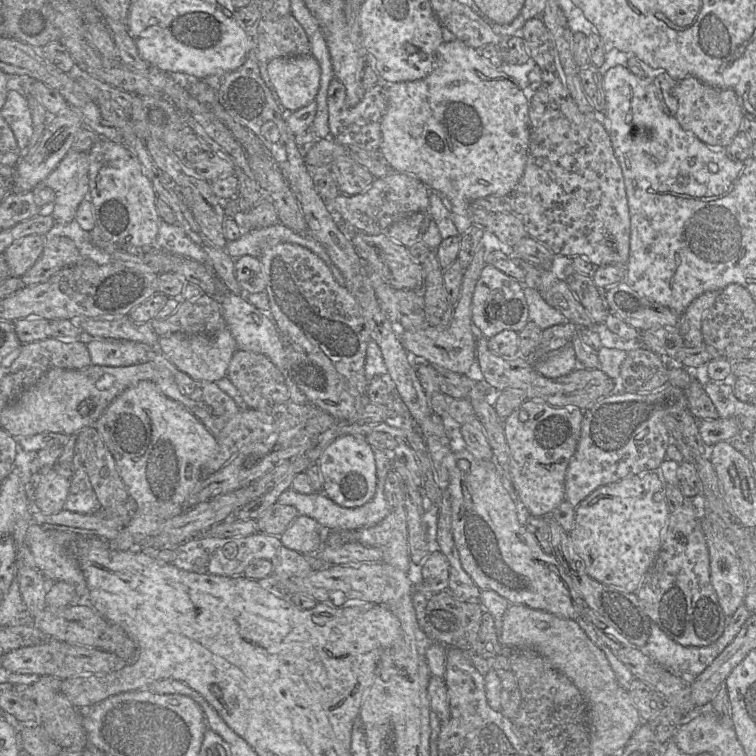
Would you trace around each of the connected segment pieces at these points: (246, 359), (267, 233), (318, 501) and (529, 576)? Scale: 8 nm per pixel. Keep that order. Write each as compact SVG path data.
M240 349L236 350L230 360L226 376L250 409L263 410L289 400L284 373L263 354Z
M280 222L243 232L237 240L228 241L224 250L233 259L244 255L260 257L267 249L280 243L298 244L309 249L326 263L335 281L345 287L345 280L341 271L333 264L321 243L307 231L305 233L296 233Z
M373 448L376 464L376 489L373 497L364 505L355 508L344 508L335 504L324 493L301 494L292 489L283 491L276 503L293 506L298 515L306 515L314 519L320 527L326 527L332 531L350 531L364 527L370 527L383 520L389 513L390 507L384 495L384 483L386 476L392 470L392 459L395 457L393 450L381 450Z
M464 448L460 451L450 452L445 457L444 464L448 469L450 478L448 492L450 494L451 499L451 527L453 539L458 549L463 569L466 571L466 573L469 574L469 576L472 578L472 580L478 586L478 588L480 590L493 590L502 597L506 598L510 602L510 604L526 605L533 609L539 609L550 612L561 618L576 620L578 617L583 616L584 606L586 606L586 604L581 595L575 589L571 577L567 574L566 570L556 559L556 557L553 554L545 553L539 545L536 536L530 531L528 531L525 525L519 522L515 503L511 499L508 491L503 486L502 477L497 470L497 463L495 463L494 458L493 461L478 460L466 448Z

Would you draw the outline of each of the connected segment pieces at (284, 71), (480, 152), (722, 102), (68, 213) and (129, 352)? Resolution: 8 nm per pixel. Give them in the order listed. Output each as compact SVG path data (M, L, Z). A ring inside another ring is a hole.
M313 55L273 58L267 73L281 104L291 112L315 100L321 70Z
M455 39L450 42L443 42L437 51L438 67L426 77L416 81L386 84L387 108L381 120L379 152L394 171L410 174L423 182L431 191L440 193L449 204L457 231L459 234L464 234L472 224L468 215L470 204L476 199L486 196L509 195L524 173L529 148L528 99L514 78L505 74L500 68L495 67L489 60L480 55L477 49L466 45L462 41Z
M687 77L677 82L676 96L678 108L675 119L684 130L693 133L710 148L725 149L741 131L744 113L733 90L715 88L694 77Z
M69 150L42 181L55 193L52 212L55 222L70 223L81 201L89 197L88 170L88 153Z
M84 335L91 363L99 366L122 367L152 361L157 347L142 342Z

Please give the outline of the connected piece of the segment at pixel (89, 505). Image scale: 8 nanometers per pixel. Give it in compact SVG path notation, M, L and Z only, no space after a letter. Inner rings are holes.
M84 466L78 468L71 479L65 508L82 514L96 514L102 508L90 483Z

